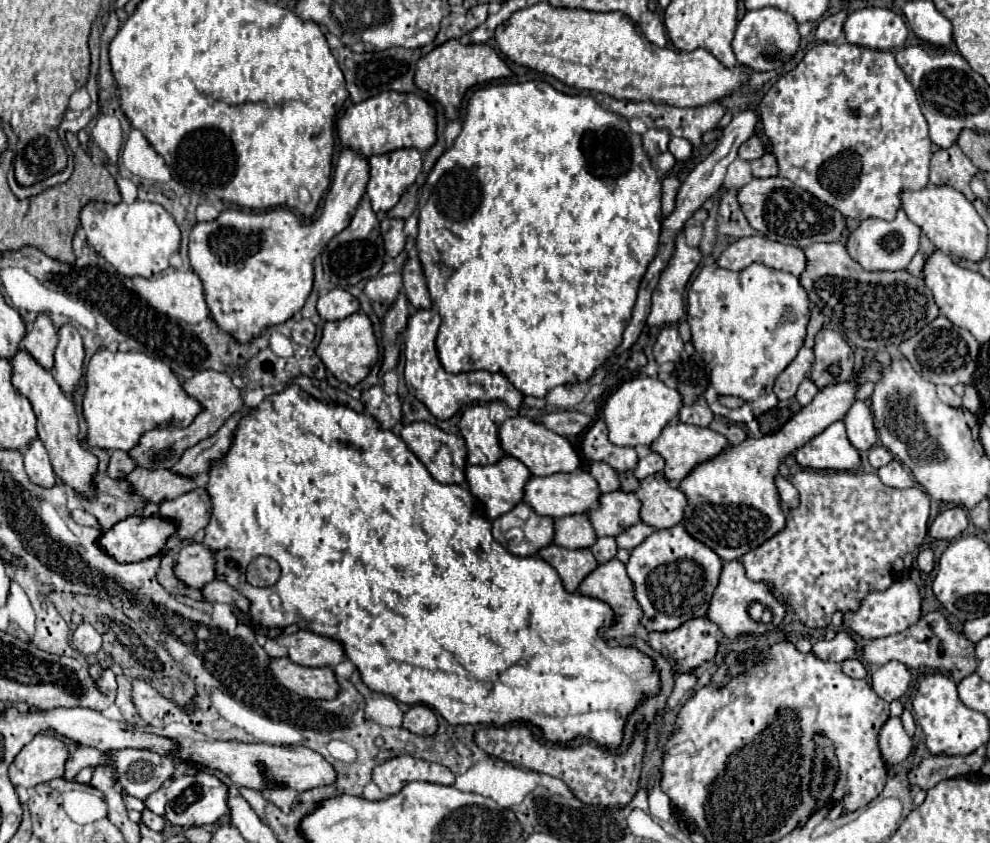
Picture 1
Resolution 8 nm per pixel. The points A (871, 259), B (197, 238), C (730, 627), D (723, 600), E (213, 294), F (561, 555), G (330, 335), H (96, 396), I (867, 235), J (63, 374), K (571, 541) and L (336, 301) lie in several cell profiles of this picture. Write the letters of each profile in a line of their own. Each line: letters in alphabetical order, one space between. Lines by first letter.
A I
B E
C D
F
G
H
J
K
L

